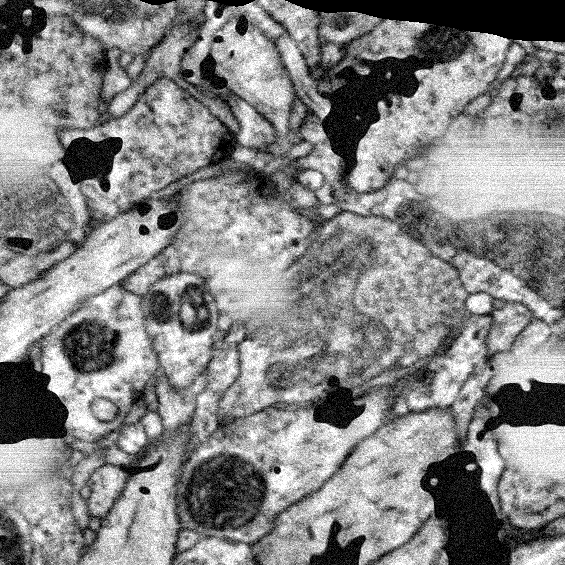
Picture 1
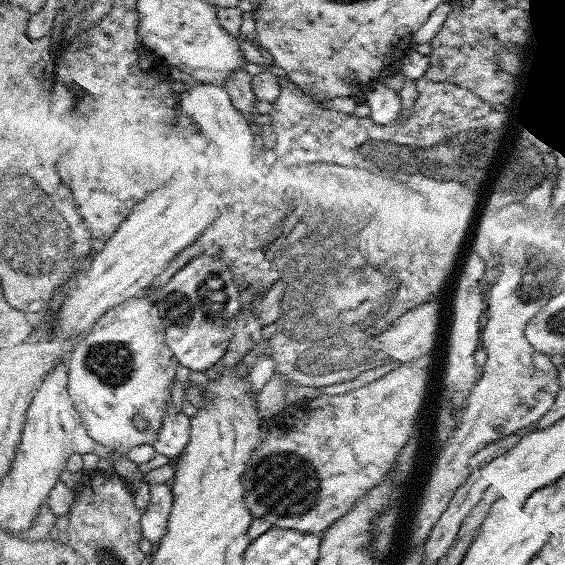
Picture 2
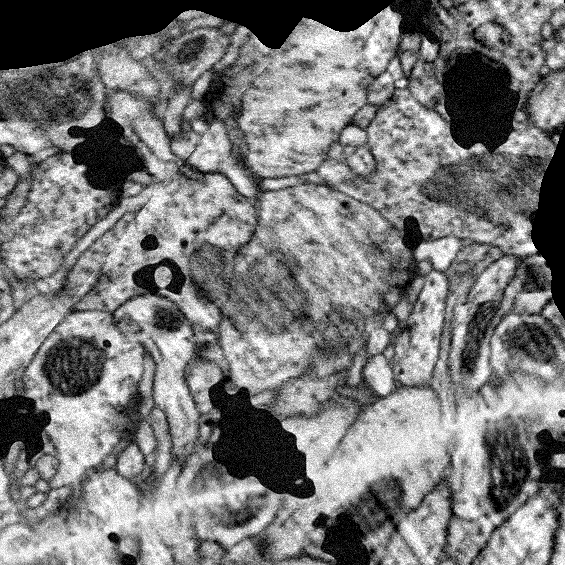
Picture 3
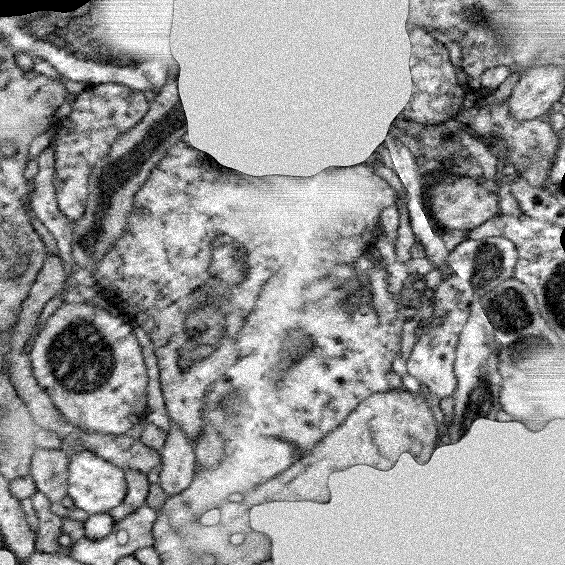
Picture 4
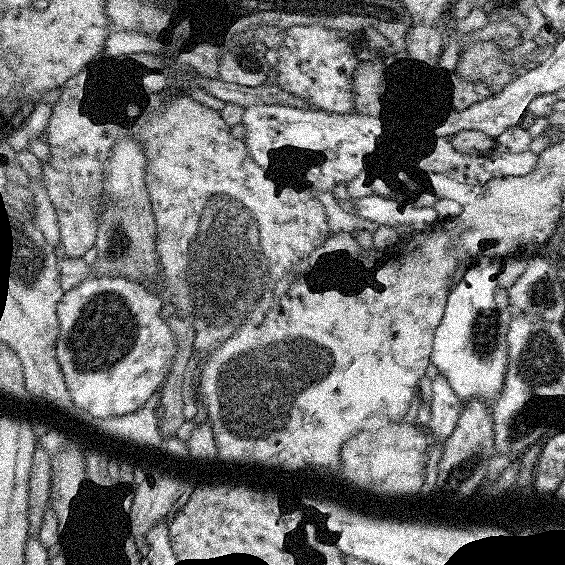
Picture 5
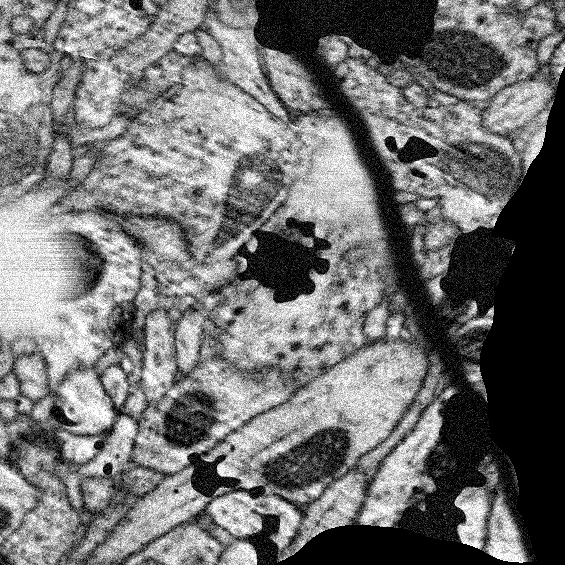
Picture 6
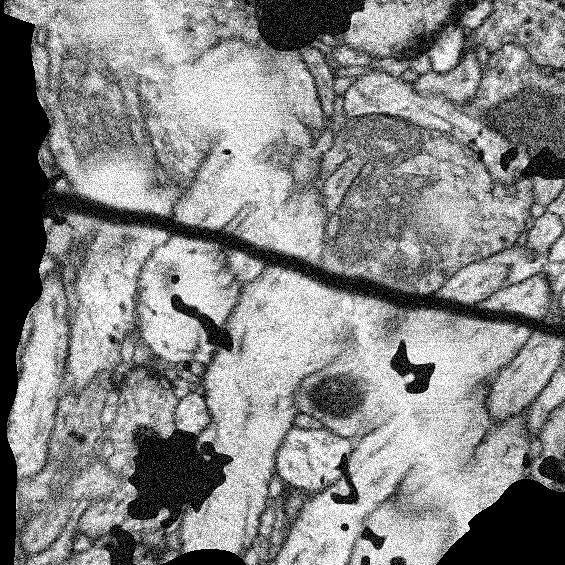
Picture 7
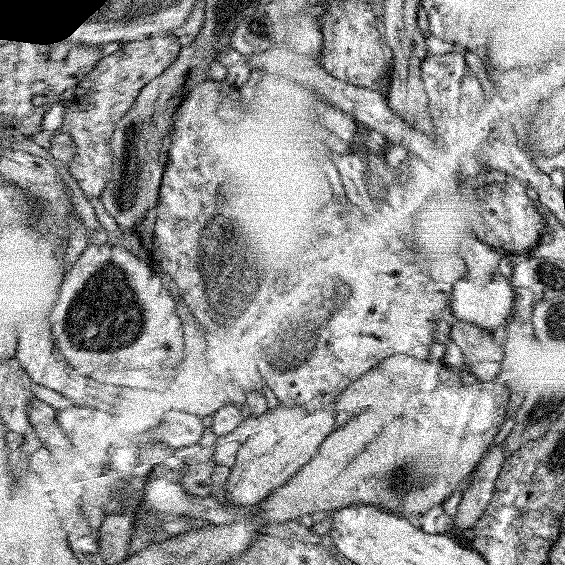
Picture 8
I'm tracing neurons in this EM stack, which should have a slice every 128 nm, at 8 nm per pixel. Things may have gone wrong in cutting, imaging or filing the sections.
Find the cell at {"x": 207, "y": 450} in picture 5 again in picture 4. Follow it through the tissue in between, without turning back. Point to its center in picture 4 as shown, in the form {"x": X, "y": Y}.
{"x": 200, "y": 243}

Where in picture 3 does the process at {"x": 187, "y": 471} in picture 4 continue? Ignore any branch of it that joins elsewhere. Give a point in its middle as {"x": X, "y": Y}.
{"x": 159, "y": 324}

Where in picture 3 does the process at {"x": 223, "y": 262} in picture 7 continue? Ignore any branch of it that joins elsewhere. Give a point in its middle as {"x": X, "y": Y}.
{"x": 81, "y": 385}

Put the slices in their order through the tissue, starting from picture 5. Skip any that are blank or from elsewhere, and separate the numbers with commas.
5, 8, 4, 6, 3, 1, 2, 7

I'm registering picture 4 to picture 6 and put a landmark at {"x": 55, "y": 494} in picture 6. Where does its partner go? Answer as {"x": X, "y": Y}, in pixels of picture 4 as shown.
{"x": 83, "y": 564}

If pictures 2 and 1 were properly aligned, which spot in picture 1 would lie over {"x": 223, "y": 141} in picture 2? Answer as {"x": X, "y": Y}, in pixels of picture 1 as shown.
{"x": 275, "y": 179}

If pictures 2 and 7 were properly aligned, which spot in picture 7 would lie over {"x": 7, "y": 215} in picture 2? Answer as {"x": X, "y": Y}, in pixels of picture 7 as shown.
{"x": 79, "y": 118}

